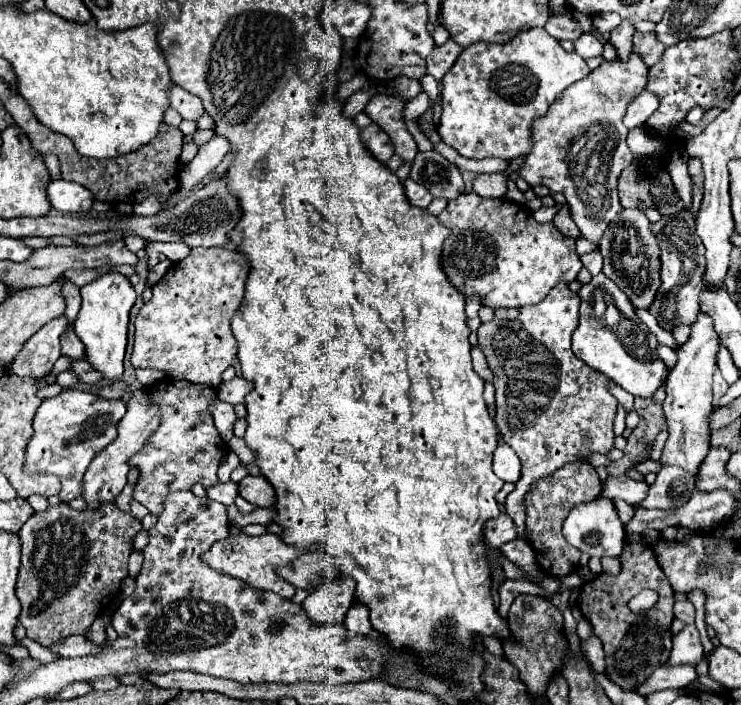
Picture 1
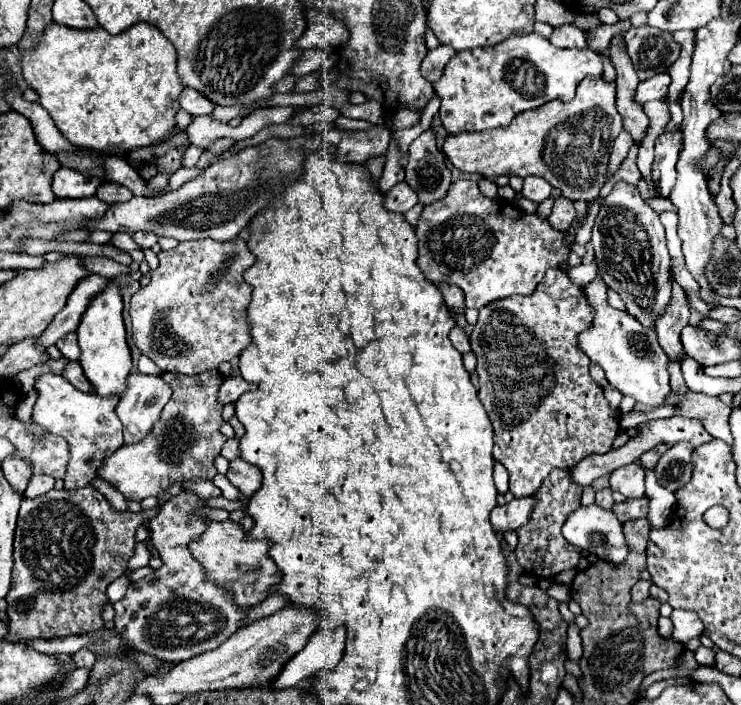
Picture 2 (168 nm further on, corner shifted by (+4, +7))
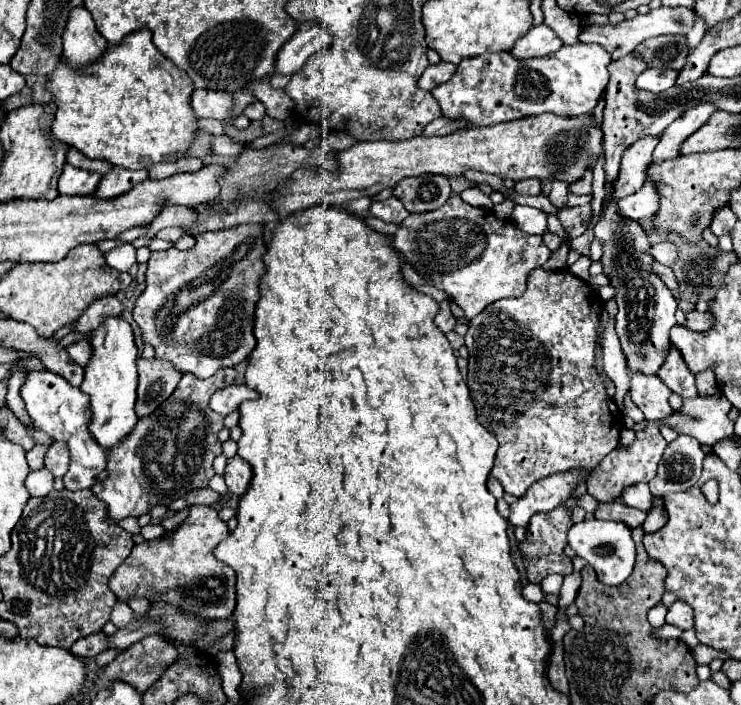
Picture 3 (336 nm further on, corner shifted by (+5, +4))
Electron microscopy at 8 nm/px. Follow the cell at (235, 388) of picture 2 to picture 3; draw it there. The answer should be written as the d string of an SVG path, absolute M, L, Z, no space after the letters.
M233 384L211 396L211 410L215 410L221 416L227 416L233 410L239 410L239 406L243 402L257 400L257 398L259 398L259 394L251 388L247 388L245 384Z

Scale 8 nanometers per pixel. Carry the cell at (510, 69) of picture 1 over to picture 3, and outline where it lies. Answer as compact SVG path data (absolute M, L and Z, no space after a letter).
M595 44L563 46L557 52L531 58L527 62L515 62L509 52L483 54L465 58L457 66L453 78L433 90L433 96L439 102L443 116L465 118L475 126L493 126L543 112L557 116L581 116L591 114L597 106L599 94L609 82L609 62L611 54Z

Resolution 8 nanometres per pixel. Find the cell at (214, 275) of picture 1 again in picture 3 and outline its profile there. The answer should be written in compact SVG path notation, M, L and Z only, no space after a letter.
M239 224L217 232L201 232L191 250L153 252L145 272L147 288L137 298L133 318L143 330L143 340L153 344L157 358L167 358L181 372L191 372L197 378L209 378L221 368L237 366L255 348L255 306L259 302L259 280L265 274L263 254L263 224Z

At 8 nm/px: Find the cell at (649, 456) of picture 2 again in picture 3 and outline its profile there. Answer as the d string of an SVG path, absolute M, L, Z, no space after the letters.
M647 422L645 428L635 432L635 440L629 446L617 446L599 462L599 466L591 472L591 478L587 478L587 494L591 494L597 502L615 502L625 488L649 482L655 476L665 446L667 442L659 434L659 427Z

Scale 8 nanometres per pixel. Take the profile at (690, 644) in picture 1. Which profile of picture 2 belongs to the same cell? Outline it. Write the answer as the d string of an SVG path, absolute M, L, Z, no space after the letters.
M674 609L670 615L672 623L674 623L674 631L672 631L672 639L686 645L690 639L696 639L702 635L704 625L700 623L698 615L692 615L692 611L680 611Z

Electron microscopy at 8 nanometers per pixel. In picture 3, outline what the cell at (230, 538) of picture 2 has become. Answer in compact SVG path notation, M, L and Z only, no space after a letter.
M191 506L187 518L175 532L137 544L127 560L109 578L109 588L121 602L145 596L151 604L157 604L161 598L181 612L207 620L229 618L235 608L235 572L213 556L215 546L227 536L227 524L217 516L215 508Z

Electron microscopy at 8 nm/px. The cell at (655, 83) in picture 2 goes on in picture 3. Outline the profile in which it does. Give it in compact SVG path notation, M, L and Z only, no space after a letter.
M649 68L645 70L639 78L637 78L637 86L641 90L651 90L653 94L659 94L667 88L671 88L677 80L677 74L675 70L657 70L657 68Z

